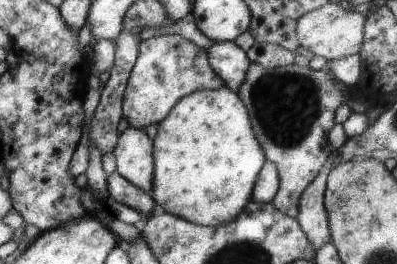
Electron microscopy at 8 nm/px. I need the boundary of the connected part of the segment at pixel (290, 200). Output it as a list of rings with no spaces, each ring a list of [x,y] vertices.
[[[253,62],[250,64],[247,78],[238,93],[250,110],[253,128],[261,146],[264,146],[267,160],[279,165],[281,184],[272,203],[283,214],[299,218],[303,192],[320,176],[320,170],[324,168],[327,158],[333,153],[333,148],[329,144],[329,132],[335,126],[337,108],[347,104],[347,90],[350,90],[350,86],[331,76],[325,67],[316,71],[295,63],[274,69]]]

